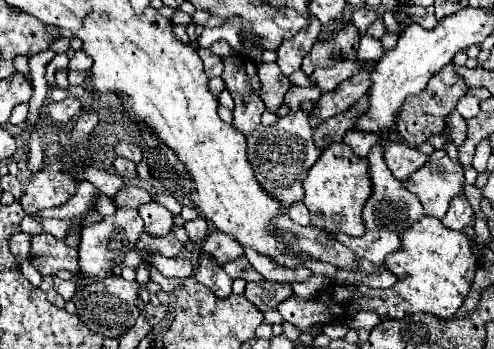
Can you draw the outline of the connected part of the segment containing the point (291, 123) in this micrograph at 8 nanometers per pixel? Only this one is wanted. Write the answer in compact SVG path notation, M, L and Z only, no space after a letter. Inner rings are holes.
M298 109L298 111L290 111L286 117L280 117L270 127L264 127L258 123L256 137L246 137L248 157L256 157L256 165L252 165L252 169L256 171L256 177L258 177L256 181L258 183L276 181L276 189L272 189L272 185L264 185L264 189L268 189L268 193L276 193L276 197L280 197L282 203L284 203L284 197L292 197L294 203L298 203L300 197L304 197L302 181L322 153L314 145L312 131L314 129L310 125L310 113ZM260 151L270 151L270 157L261 157ZM296 175L298 175L298 181L296 181Z

